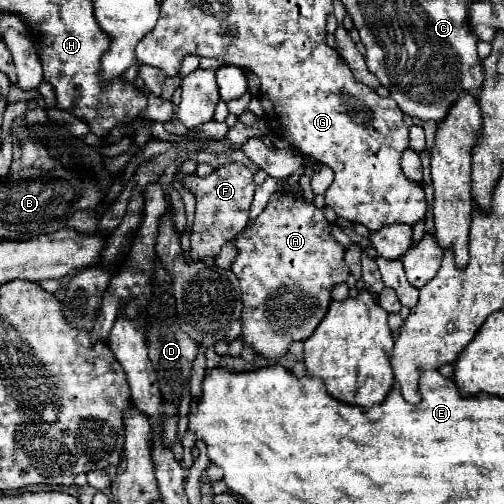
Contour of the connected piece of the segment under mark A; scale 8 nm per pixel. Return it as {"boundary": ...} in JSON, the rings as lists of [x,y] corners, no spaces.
{"boundary":[[[281,181],[281,187],[275,195],[271,195],[265,211],[247,223],[243,235],[237,235],[235,243],[239,249],[239,255],[235,257],[231,271],[237,275],[243,295],[243,331],[241,337],[245,345],[251,345],[259,355],[277,359],[287,353],[291,341],[303,341],[307,339],[319,321],[323,319],[323,313],[327,313],[329,301],[331,301],[331,287],[335,283],[347,281],[349,269],[343,261],[343,245],[335,241],[335,237],[329,231],[329,221],[325,219],[321,209],[315,209],[313,203],[309,203],[301,195],[291,195],[283,187],[285,181]]]}

